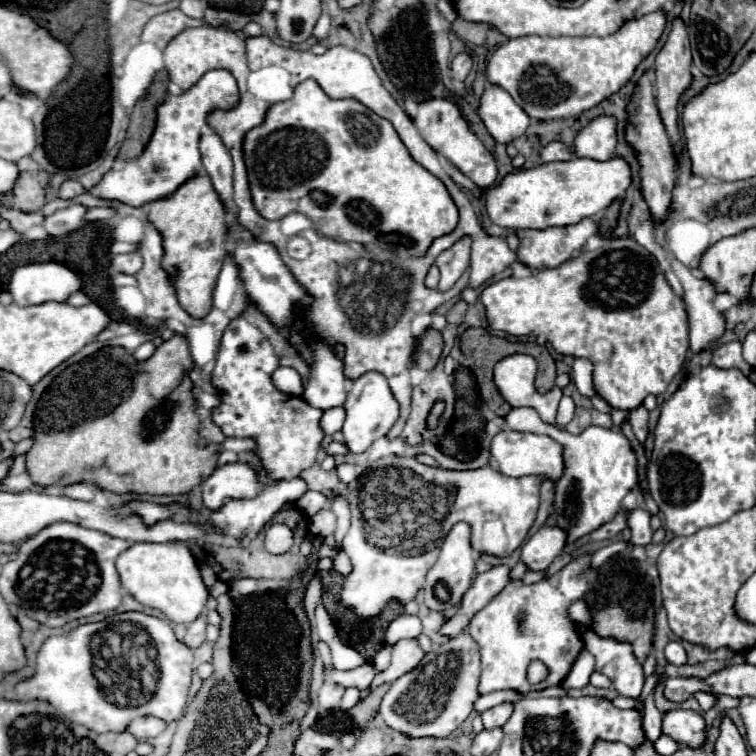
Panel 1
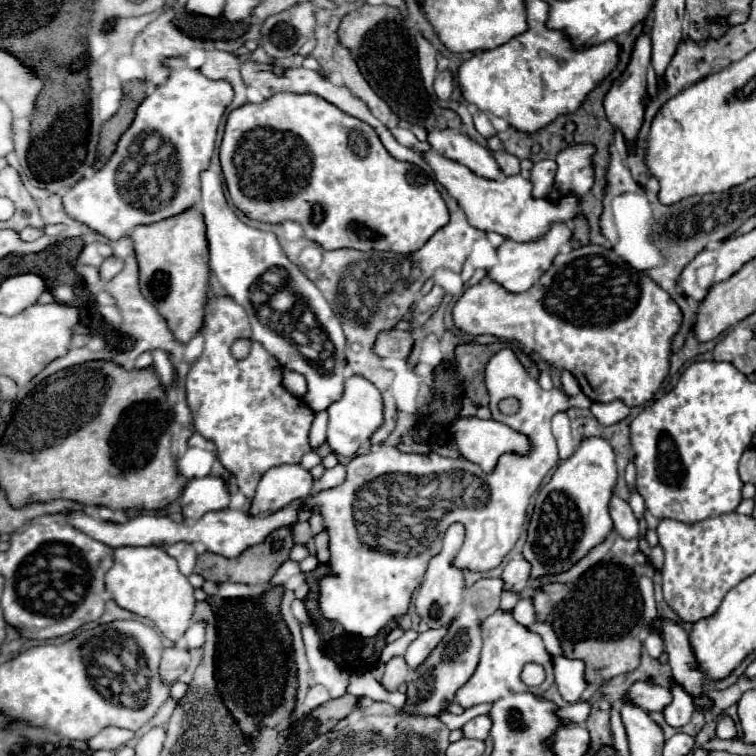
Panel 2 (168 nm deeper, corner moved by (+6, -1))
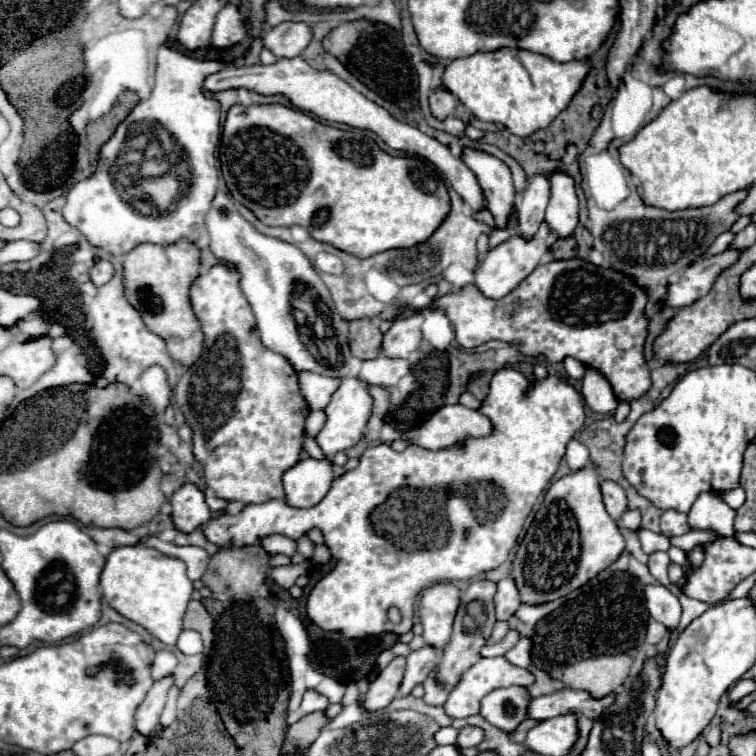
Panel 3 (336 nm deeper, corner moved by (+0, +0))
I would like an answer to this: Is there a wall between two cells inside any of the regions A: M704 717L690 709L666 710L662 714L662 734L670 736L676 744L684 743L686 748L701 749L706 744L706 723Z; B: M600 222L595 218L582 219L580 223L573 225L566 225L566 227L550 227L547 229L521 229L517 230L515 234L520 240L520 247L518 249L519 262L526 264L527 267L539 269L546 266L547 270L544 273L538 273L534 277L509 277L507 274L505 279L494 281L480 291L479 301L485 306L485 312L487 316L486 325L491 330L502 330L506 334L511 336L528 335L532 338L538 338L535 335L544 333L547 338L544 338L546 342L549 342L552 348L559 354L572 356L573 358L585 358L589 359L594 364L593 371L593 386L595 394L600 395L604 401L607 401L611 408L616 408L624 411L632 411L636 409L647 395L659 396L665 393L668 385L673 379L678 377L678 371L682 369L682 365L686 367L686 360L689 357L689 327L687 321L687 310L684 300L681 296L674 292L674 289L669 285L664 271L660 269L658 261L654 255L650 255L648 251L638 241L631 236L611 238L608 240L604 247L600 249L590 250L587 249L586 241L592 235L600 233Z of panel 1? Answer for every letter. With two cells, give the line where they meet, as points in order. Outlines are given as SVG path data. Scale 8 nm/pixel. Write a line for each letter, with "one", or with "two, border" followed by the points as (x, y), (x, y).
A: one
B: two, border (586, 248), (577, 251), (568, 260), (557, 266), (547, 268)

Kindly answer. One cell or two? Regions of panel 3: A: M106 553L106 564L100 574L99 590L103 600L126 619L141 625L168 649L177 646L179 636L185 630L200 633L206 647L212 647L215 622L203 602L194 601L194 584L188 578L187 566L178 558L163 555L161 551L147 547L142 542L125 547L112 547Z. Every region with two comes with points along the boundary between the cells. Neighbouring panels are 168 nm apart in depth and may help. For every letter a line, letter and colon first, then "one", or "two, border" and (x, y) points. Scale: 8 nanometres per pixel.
A: two, border (192, 600), (187, 605), (187, 609), (182, 617), (182, 626), (185, 629)

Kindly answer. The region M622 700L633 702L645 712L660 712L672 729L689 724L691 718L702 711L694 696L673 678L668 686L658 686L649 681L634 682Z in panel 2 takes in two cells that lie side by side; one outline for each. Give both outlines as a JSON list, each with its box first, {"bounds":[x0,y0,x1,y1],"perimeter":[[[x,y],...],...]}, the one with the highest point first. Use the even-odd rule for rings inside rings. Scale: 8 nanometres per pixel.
[{"bounds":[662,679,702,729],"perimeter":[[[671,679],[668,685],[669,693],[672,694],[672,702],[662,710],[664,721],[672,729],[680,729],[691,722],[697,712],[702,711],[695,702],[694,696],[689,694],[675,679]]]},{"bounds":[622,681,672,712],"perimeter":[[[649,681],[634,682],[623,694],[622,700],[633,702],[645,712],[660,712],[672,702],[672,694],[668,686],[658,686]]]}]

